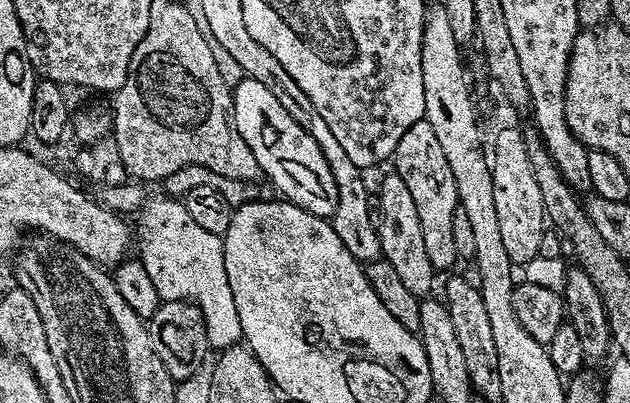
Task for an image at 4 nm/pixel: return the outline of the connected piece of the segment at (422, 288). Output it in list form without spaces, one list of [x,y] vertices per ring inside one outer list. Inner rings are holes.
[[[388,174],[383,180],[384,192],[377,200],[377,208],[383,211],[383,221],[378,221],[381,253],[391,263],[393,270],[401,278],[401,283],[407,287],[409,294],[420,298],[432,295],[431,287],[435,284],[437,269],[429,262],[429,253],[425,250],[425,237],[421,235],[421,218],[417,218],[417,206],[413,203],[413,194],[405,186],[399,176]]]

